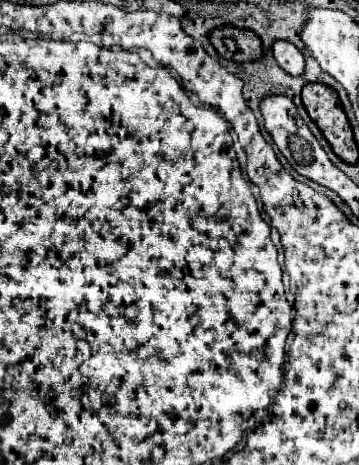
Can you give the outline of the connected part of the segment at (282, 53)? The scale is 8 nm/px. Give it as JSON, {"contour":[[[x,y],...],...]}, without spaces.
{"contour":[[[279,40],[273,44],[273,56],[277,60],[277,64],[291,76],[303,76],[305,72],[305,56],[303,52],[293,46],[291,42]]]}

